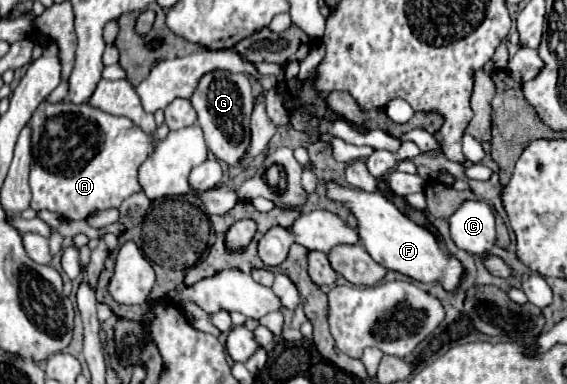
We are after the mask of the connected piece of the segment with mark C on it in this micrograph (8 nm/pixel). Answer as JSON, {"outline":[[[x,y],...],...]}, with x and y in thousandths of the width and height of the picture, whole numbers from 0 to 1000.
{"outline":[[[822,526],[790,573],[808,646],[829,661],[854,661],[875,641],[871,557],[854,526]]]}

